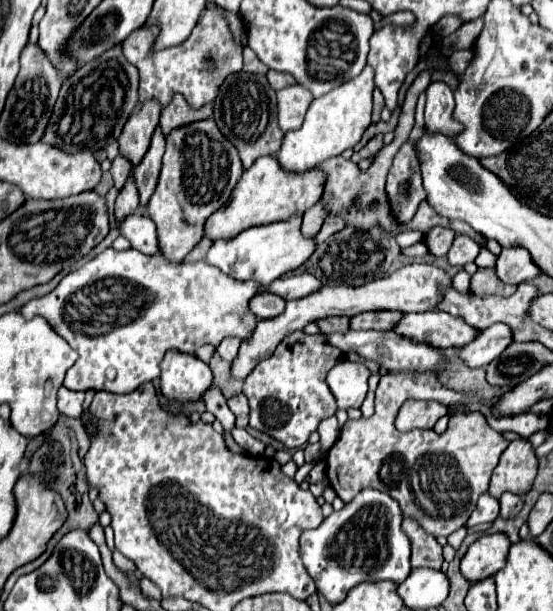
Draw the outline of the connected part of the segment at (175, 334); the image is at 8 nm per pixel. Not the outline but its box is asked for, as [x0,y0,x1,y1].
[21,247,321,393]

